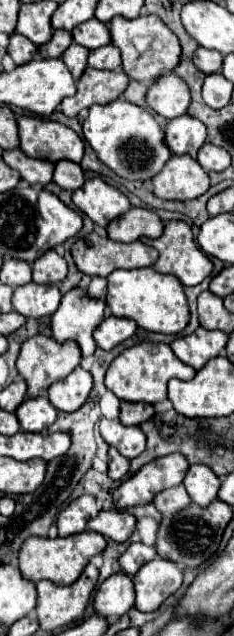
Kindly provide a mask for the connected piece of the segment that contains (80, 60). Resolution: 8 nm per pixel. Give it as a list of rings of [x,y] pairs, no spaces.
[[[75,42],[63,52],[61,60],[65,62],[65,66],[69,68],[69,72],[73,74],[75,80],[79,80],[81,74],[83,74],[83,70],[87,68],[87,56],[89,56],[89,50],[85,50],[83,46],[79,46]]]

